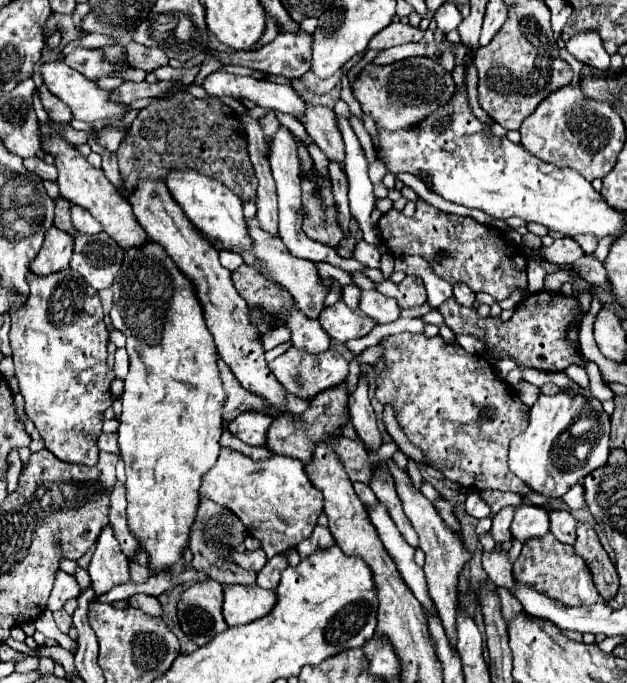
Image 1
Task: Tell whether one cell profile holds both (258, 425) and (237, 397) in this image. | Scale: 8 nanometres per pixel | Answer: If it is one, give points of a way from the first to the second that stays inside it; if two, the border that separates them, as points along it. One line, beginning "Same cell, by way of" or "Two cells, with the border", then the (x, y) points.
Two cells, with the border (225, 424), (232, 422), (232, 419), (246, 411), (269, 413)

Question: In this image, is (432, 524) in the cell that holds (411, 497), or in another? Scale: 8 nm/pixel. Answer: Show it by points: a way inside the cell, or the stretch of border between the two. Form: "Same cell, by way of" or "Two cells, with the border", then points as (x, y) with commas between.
Same cell, by way of (418, 512)

